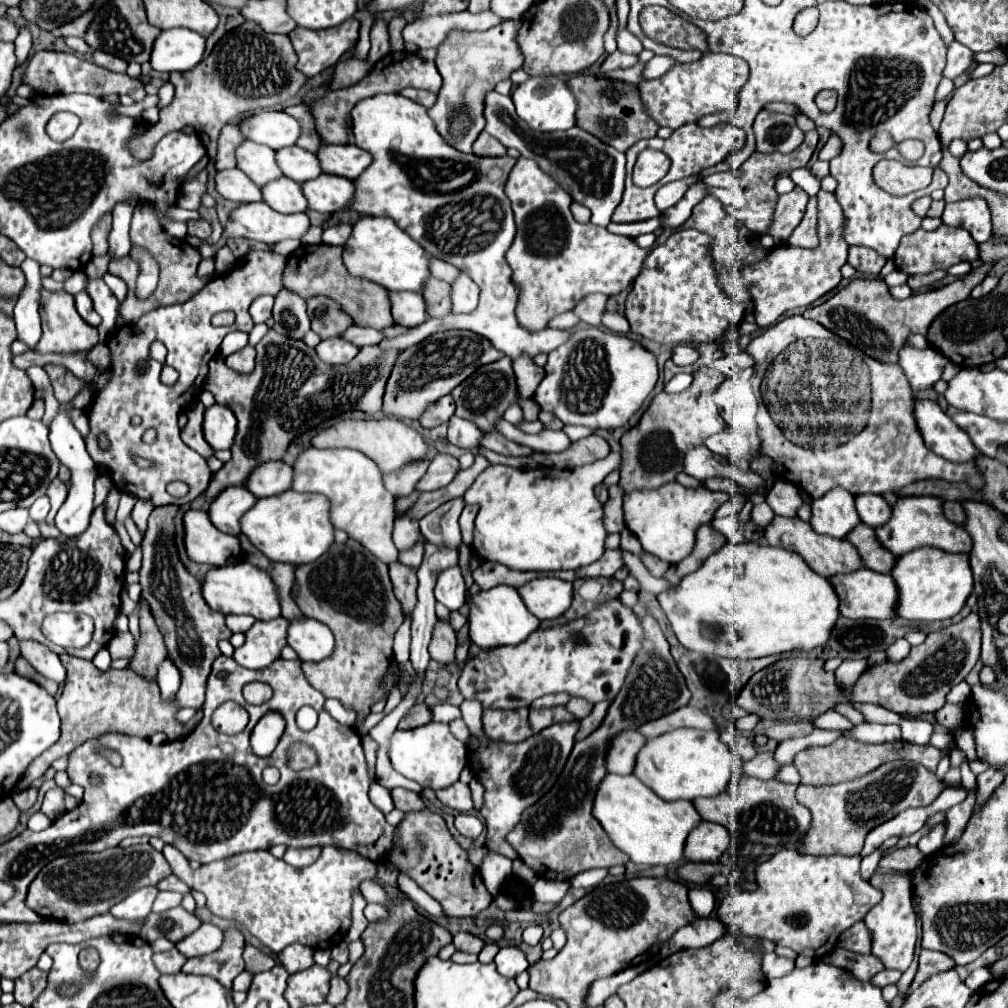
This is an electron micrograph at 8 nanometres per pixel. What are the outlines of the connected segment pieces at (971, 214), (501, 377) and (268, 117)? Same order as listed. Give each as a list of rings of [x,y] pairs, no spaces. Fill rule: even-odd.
[[[981,197],[947,203],[941,219],[949,227],[963,227],[969,231],[975,243],[985,243],[991,237],[991,213],[987,201]]]
[[[503,357],[495,363],[479,367],[471,377],[467,377],[461,385],[457,385],[457,389],[451,395],[457,405],[455,415],[459,415],[461,419],[467,419],[467,421],[473,421],[485,433],[493,431],[495,421],[503,415],[503,411],[511,403],[517,401],[517,385],[515,385],[515,373],[511,369],[511,359]]]
[[[261,111],[239,123],[239,131],[245,139],[281,149],[293,145],[301,133],[299,123],[283,111]]]

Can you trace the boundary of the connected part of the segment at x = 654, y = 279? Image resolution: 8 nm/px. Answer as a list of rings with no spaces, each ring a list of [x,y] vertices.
[[[685,229],[679,233],[673,233],[663,245],[655,247],[647,261],[643,263],[643,271],[633,281],[631,291],[625,299],[625,317],[629,321],[629,327],[633,333],[647,337],[657,343],[709,343],[723,337],[723,333],[731,327],[741,323],[745,309],[737,299],[727,297],[717,287],[717,273],[715,265],[709,257],[709,243],[711,239],[705,233],[699,233],[695,229]]]

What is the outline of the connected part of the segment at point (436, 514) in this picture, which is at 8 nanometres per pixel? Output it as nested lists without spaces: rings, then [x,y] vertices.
[[[463,497],[443,503],[427,517],[423,517],[423,521],[419,521],[421,533],[435,545],[447,545],[457,549],[461,543],[459,515],[463,507],[465,507]]]

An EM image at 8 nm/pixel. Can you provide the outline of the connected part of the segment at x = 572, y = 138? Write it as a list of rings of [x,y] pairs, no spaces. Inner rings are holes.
[[[491,91],[483,101],[483,117],[487,121],[485,131],[497,137],[505,147],[513,147],[525,159],[533,159],[549,177],[553,177],[563,189],[571,193],[571,197],[591,211],[591,223],[599,227],[607,227],[615,207],[623,195],[625,181],[625,153],[605,145],[591,133],[583,129],[567,129],[559,133],[535,133],[527,129],[527,125],[517,117],[511,97],[499,95]]]

